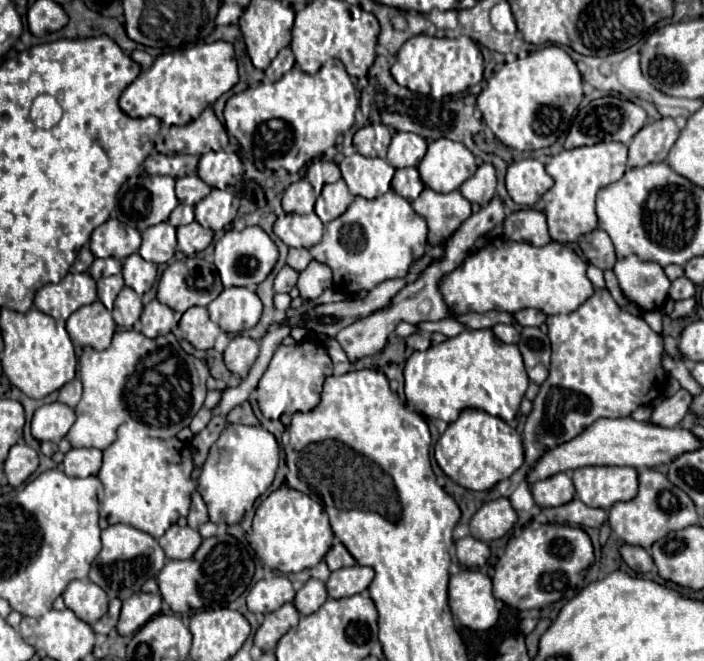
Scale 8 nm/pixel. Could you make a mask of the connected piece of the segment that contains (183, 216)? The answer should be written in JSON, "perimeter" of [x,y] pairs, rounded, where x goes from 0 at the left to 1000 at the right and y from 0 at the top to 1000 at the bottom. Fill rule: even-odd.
{"perimeter":[[[253,309],[250,318],[244,318],[241,333],[239,333],[239,339],[244,339],[247,345],[253,345],[259,339],[270,339],[270,336],[276,336],[276,315],[264,312],[264,309]]]}

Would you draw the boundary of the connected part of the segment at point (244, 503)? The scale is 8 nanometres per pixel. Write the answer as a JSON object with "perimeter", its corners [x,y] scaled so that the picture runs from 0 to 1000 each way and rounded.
{"perimeter":[[[324,641],[313,663],[301,672],[281,723],[281,744],[293,759],[295,784],[307,793],[338,793],[349,772],[361,766],[364,753],[372,750],[386,732],[389,714],[395,708],[395,687],[395,669],[378,648]]]}

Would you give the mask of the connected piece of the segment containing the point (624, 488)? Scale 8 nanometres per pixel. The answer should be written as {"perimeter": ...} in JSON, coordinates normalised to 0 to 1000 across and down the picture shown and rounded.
{"perimeter":[[[895,705],[818,708],[813,729],[832,766],[858,772],[875,759],[898,756],[906,744],[906,714]]]}

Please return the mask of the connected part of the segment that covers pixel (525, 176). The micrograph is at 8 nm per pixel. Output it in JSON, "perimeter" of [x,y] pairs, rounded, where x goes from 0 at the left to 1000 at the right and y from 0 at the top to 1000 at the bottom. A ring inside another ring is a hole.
{"perimeter":[[[744,239],[724,248],[719,260],[719,284],[724,300],[741,312],[759,312],[770,293],[784,284],[787,272],[776,263],[773,248],[761,239]]]}

